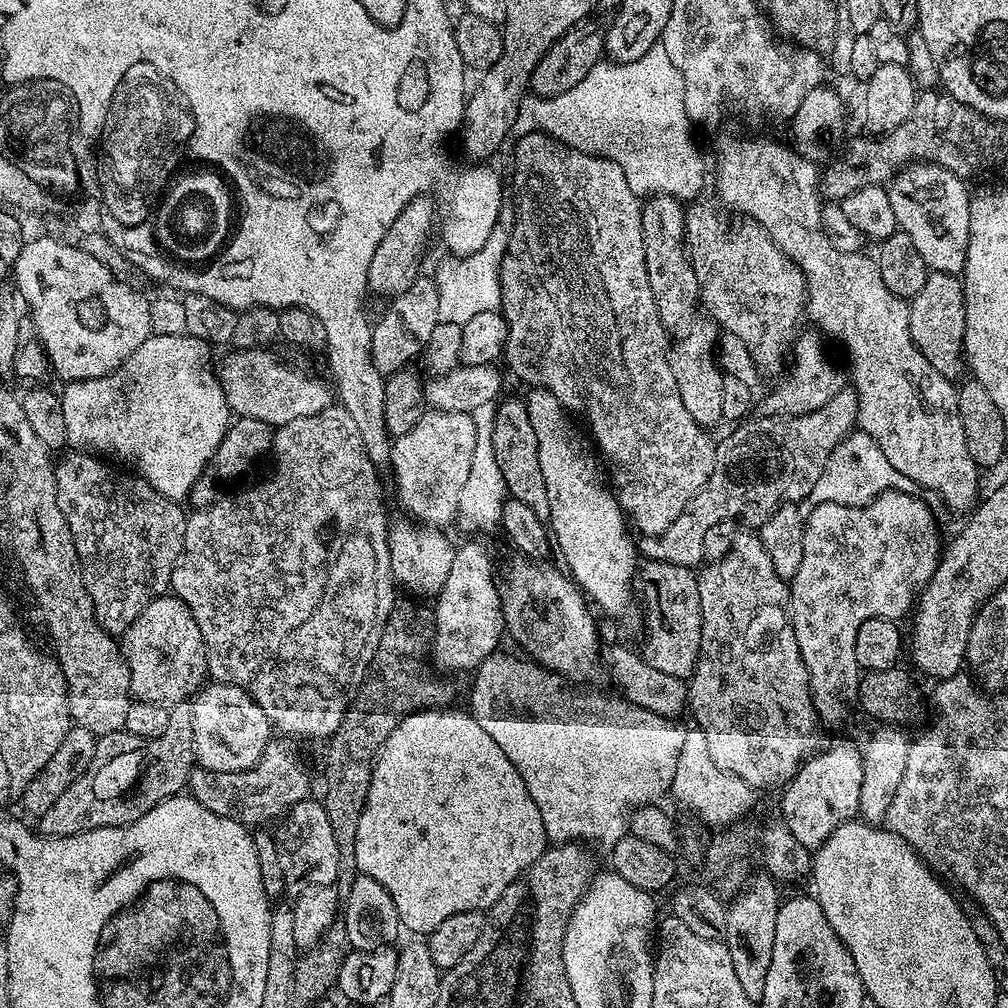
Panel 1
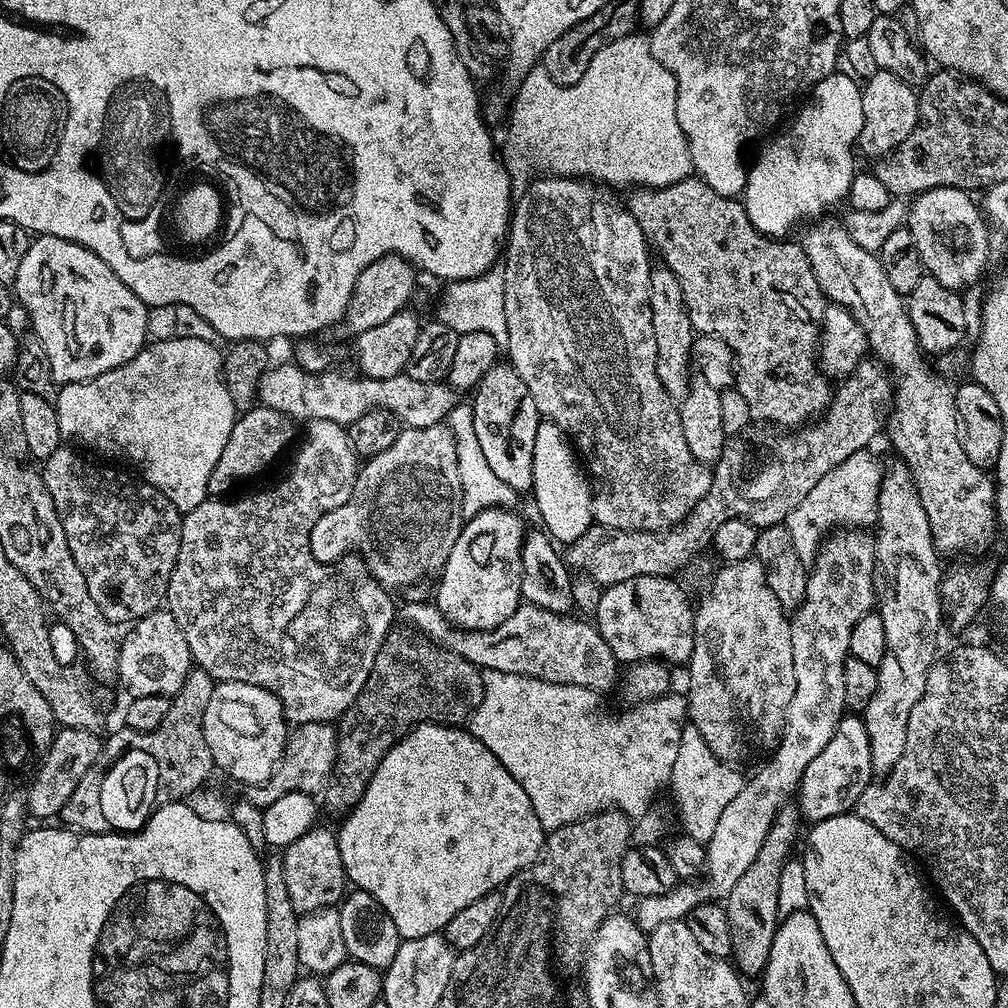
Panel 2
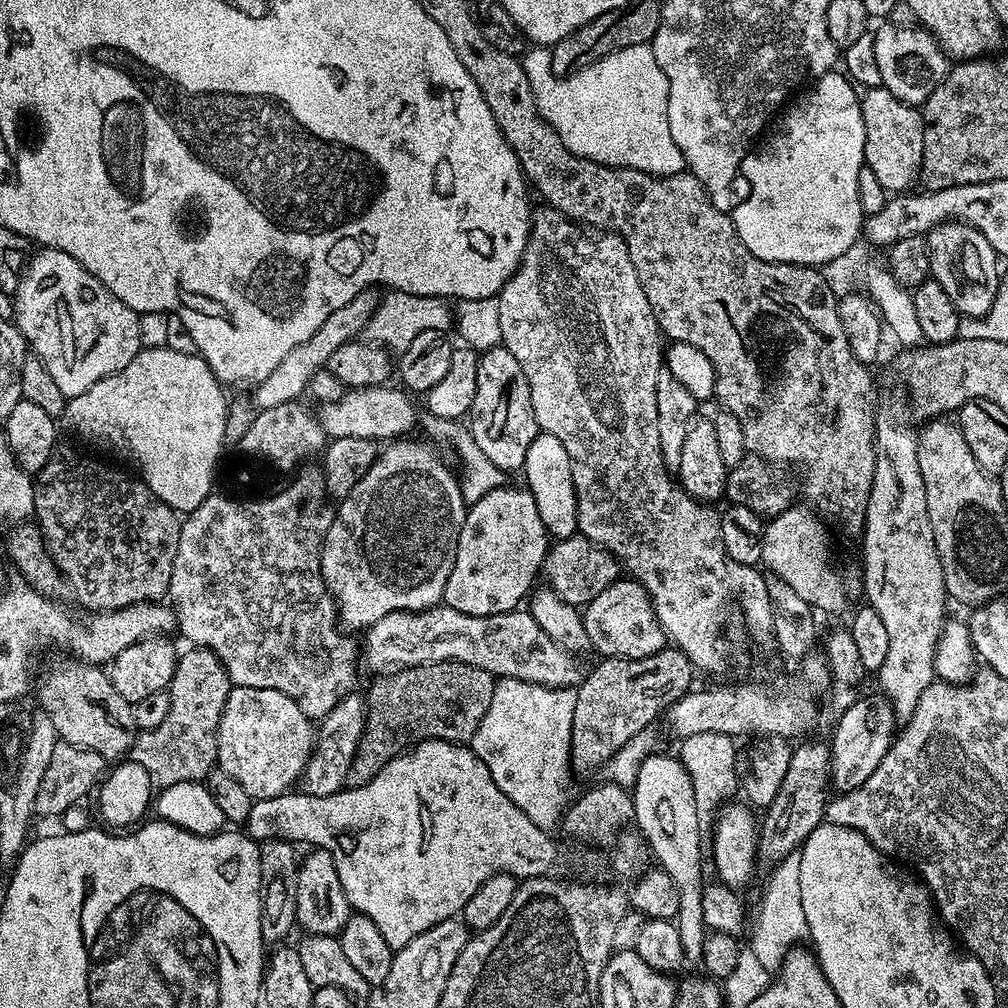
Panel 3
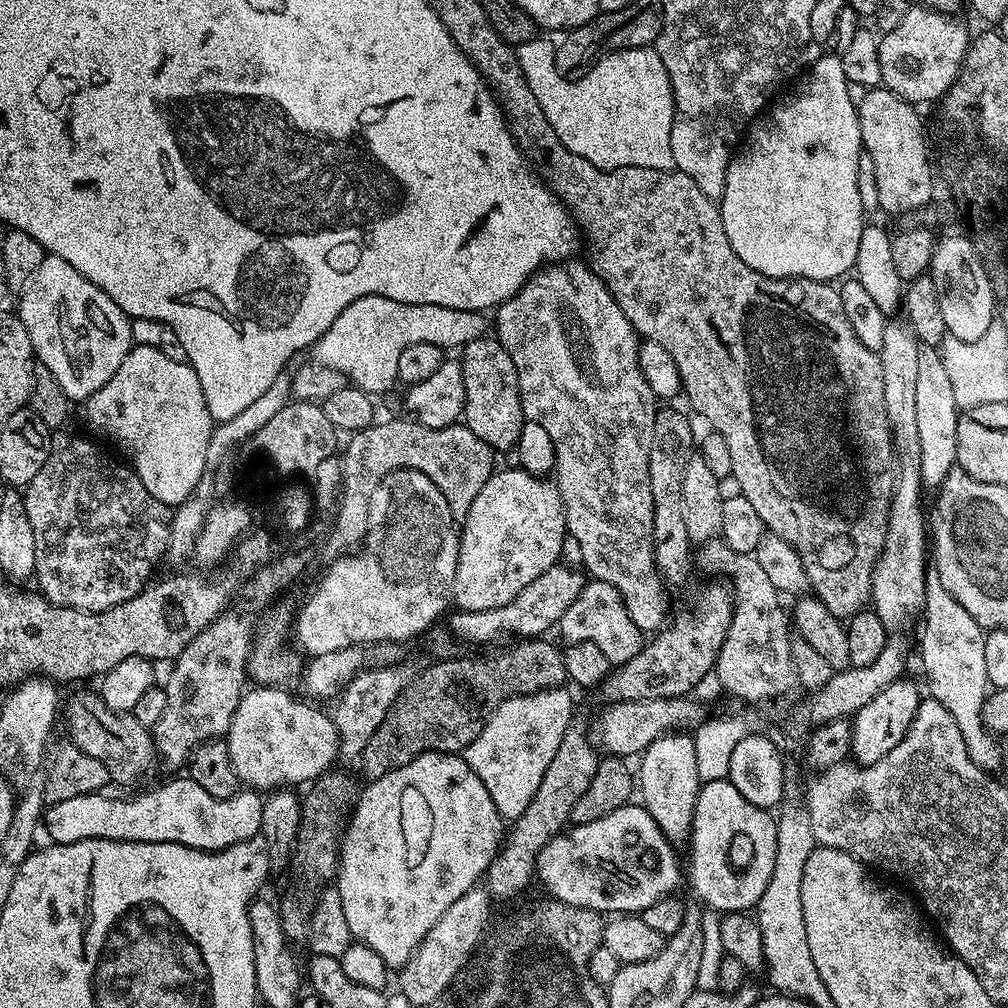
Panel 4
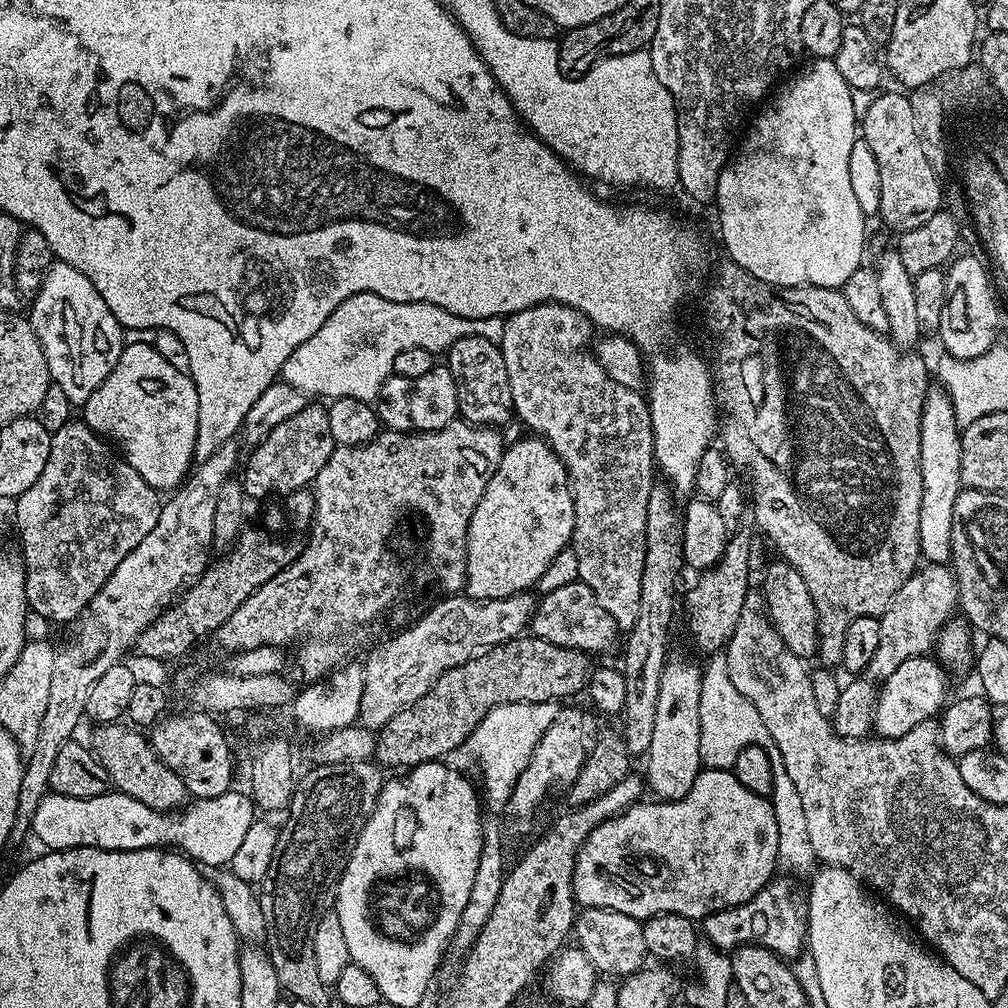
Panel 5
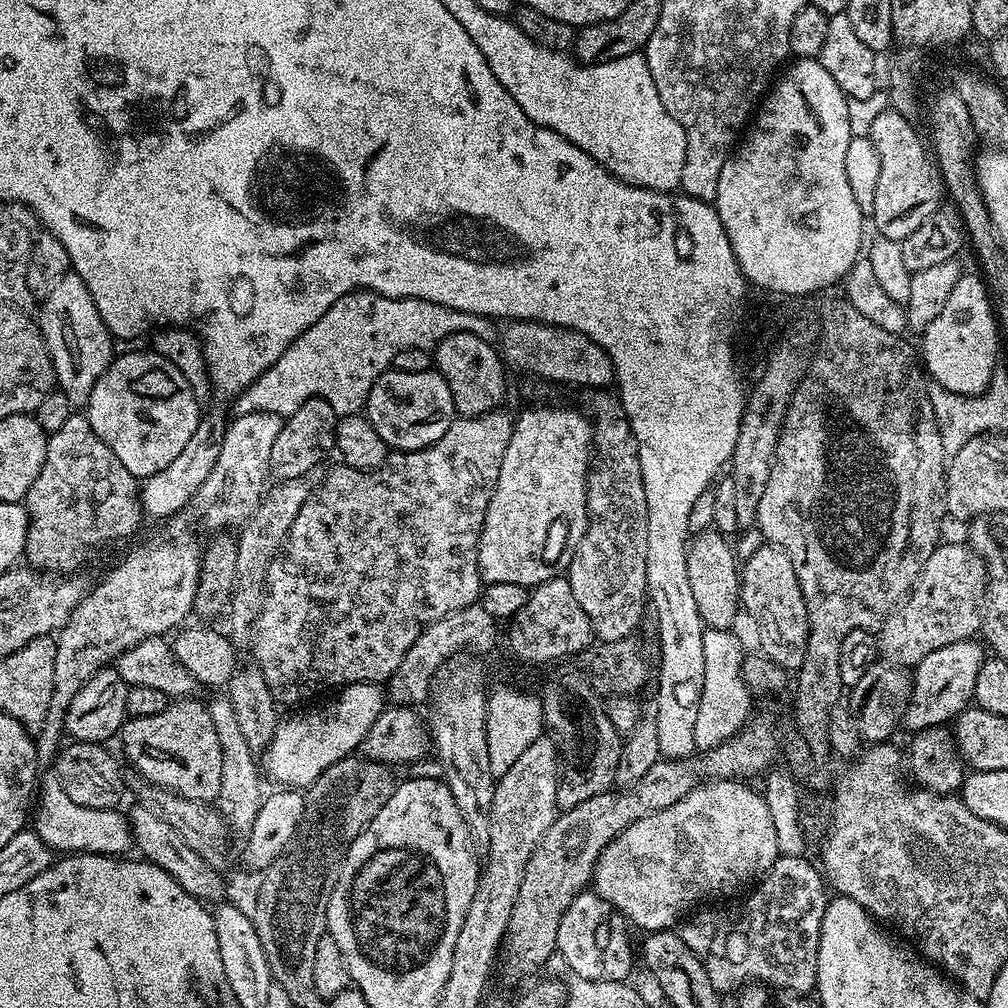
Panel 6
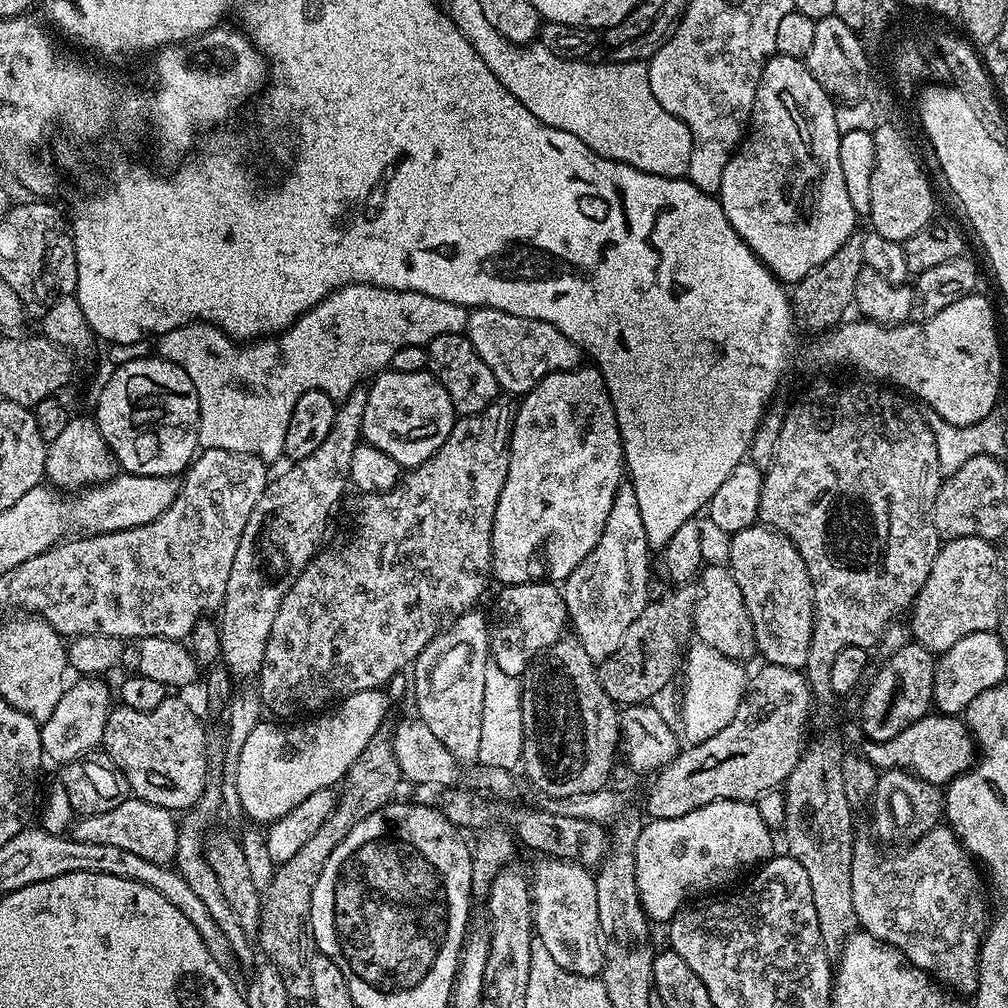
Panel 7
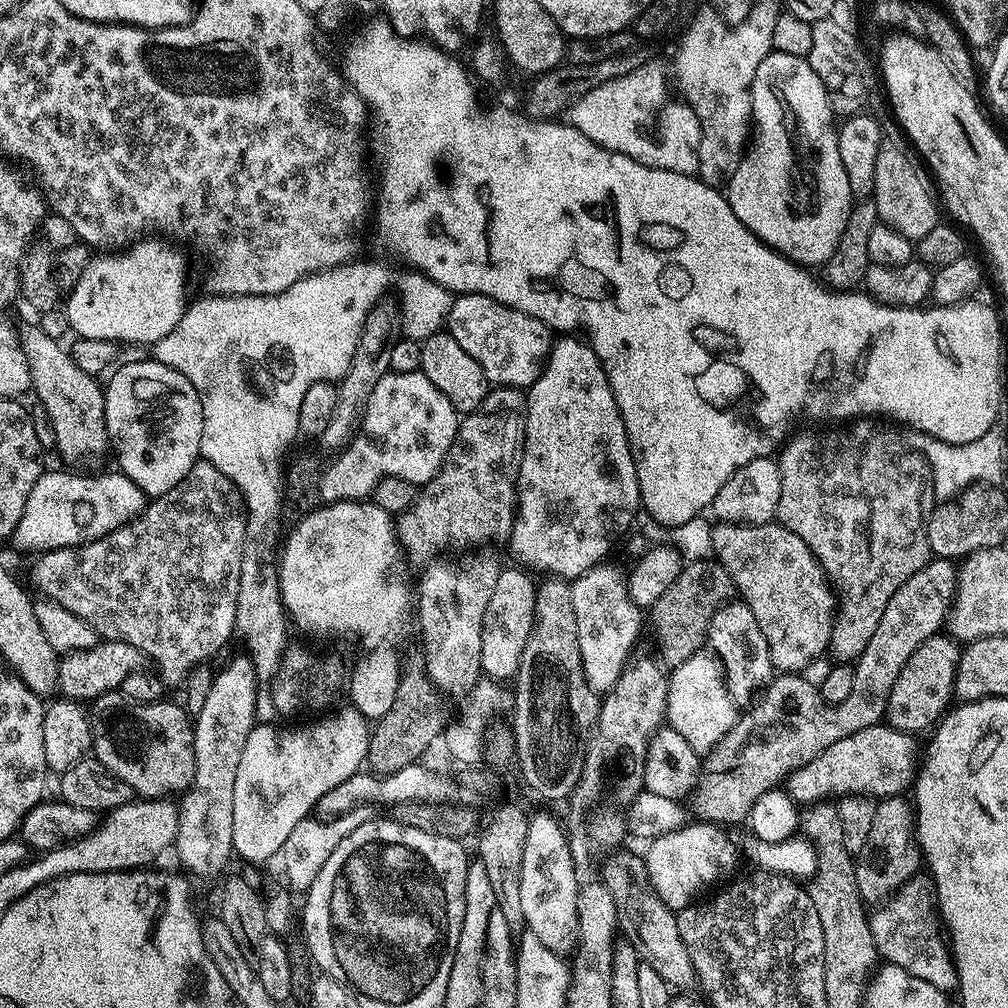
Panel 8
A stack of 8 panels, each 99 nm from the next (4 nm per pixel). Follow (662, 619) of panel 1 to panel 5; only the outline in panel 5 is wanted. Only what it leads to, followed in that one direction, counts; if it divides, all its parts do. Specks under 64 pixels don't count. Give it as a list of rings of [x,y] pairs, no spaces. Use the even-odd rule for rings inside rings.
[[[579,578],[573,579],[573,584],[560,584],[553,592],[539,597],[536,611],[532,613],[530,632],[546,642],[554,642],[554,646],[566,646],[589,654],[610,651],[616,639],[618,644],[622,636],[614,618],[602,610],[590,586],[586,586]]]

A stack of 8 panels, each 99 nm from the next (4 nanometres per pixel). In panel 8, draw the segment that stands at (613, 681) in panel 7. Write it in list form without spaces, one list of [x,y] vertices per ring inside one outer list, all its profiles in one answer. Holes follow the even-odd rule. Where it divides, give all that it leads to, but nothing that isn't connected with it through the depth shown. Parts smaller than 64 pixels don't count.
[[[709,558],[685,563],[678,578],[674,578],[674,586],[670,586],[670,590],[666,590],[666,594],[662,594],[662,598],[658,598],[658,602],[650,609],[652,632],[660,647],[659,659],[669,669],[673,669],[686,662],[686,658],[690,658],[695,652],[701,651],[708,638],[710,618],[721,605],[731,601],[733,596],[732,579],[719,560]]]

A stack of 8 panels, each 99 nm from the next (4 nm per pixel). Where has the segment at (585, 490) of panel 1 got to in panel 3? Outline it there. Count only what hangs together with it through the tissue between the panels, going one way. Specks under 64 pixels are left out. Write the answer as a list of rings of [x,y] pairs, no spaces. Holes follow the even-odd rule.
[[[540,432],[534,438],[534,442],[530,442],[530,450],[526,450],[522,476],[528,479],[526,491],[532,495],[538,506],[538,514],[549,537],[558,541],[577,535],[576,491],[574,474],[570,470],[570,454],[566,454],[566,446],[562,446],[562,442],[554,438],[554,434]]]

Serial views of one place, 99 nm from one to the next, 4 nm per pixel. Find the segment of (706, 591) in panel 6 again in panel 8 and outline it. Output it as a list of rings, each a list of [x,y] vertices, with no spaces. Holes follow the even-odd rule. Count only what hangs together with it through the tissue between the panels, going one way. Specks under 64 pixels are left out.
[[[727,602],[717,609],[710,618],[707,643],[710,648],[712,644],[711,651],[724,669],[728,693],[737,706],[747,705],[773,679],[774,669],[766,638],[762,638],[762,630],[758,627],[754,614],[750,614],[750,606],[743,602]]]

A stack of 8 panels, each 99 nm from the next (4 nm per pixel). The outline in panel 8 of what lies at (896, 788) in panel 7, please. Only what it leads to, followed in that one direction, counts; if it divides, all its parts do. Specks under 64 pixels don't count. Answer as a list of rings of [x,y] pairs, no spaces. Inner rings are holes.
[[[901,795],[883,797],[877,803],[869,837],[862,850],[856,853],[855,878],[865,903],[876,904],[887,899],[905,881],[917,875],[922,866],[922,854],[914,847],[915,809],[904,798]]]

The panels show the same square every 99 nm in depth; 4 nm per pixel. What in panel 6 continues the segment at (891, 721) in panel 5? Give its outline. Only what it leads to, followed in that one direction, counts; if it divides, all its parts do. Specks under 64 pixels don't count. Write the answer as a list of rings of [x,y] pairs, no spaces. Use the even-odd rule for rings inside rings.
[[[970,639],[942,646],[942,650],[926,654],[926,658],[922,658],[911,669],[912,693],[902,721],[903,727],[909,728],[909,733],[947,725],[973,703],[974,682],[978,682],[978,670],[986,659],[985,649],[980,649],[976,643],[975,639]]]

